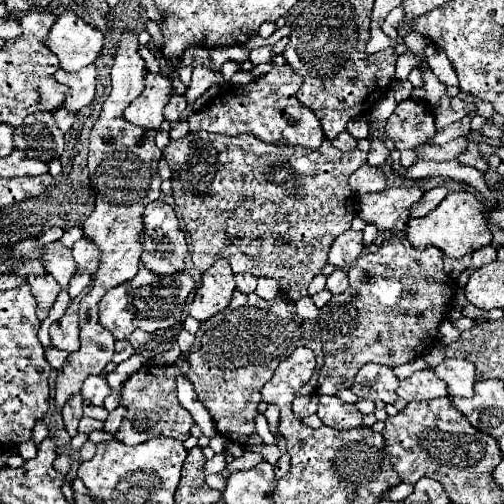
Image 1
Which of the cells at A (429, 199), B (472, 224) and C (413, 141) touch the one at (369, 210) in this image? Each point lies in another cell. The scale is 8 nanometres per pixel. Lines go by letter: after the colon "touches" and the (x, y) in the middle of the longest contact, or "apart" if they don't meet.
A: touches (415, 203)
B: touches (406, 225)
C: apart

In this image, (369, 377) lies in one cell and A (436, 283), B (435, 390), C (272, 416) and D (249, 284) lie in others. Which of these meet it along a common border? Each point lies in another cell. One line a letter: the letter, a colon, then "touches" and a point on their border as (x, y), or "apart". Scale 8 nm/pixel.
A: touches (366, 364)
B: touches (397, 389)
C: apart
D: apart

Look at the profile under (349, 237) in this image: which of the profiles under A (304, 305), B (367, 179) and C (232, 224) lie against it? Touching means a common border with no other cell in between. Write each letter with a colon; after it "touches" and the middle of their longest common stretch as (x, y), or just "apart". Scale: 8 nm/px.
A: apart
B: apart
C: touches (333, 243)

